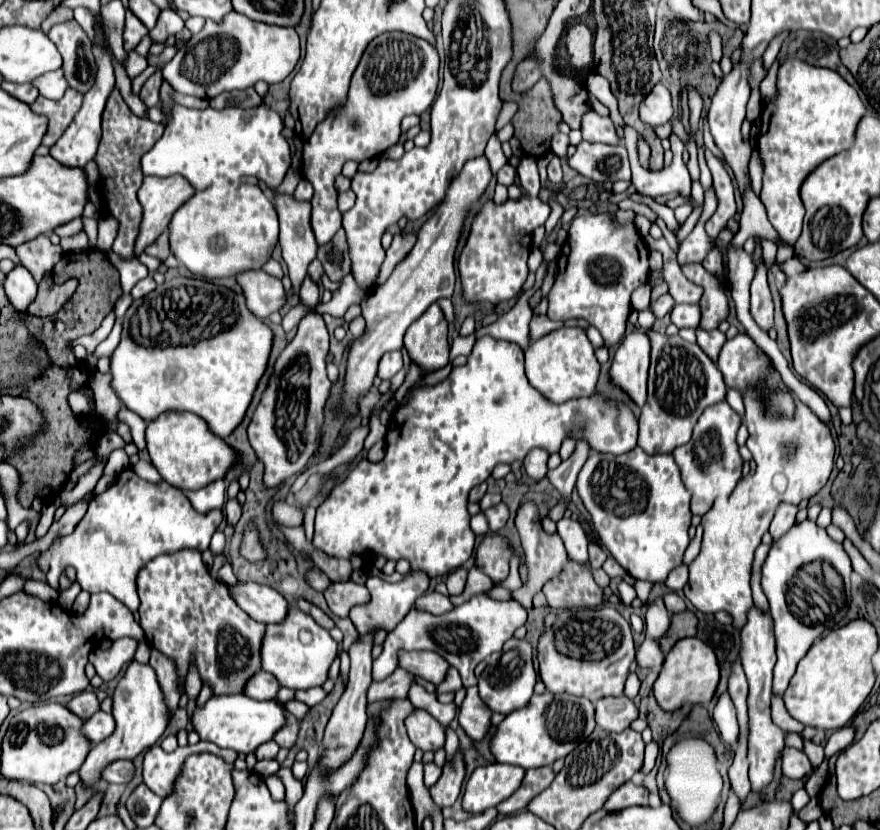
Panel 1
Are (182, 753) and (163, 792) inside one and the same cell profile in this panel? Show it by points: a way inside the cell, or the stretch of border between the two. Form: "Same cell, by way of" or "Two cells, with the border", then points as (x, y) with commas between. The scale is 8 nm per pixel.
Same cell, by way of (169, 773)

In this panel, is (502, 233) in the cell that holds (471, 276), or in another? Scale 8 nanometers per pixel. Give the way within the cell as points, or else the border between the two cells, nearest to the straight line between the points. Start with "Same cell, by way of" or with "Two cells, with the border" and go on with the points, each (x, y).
Same cell, by way of (477, 270)

